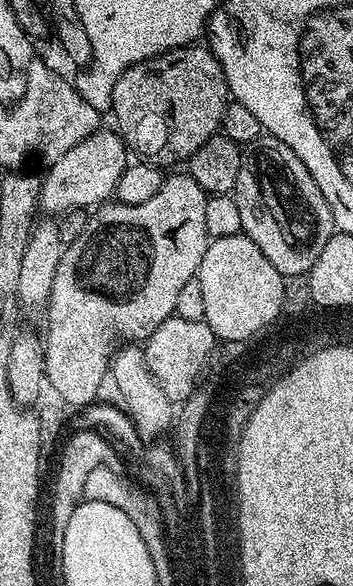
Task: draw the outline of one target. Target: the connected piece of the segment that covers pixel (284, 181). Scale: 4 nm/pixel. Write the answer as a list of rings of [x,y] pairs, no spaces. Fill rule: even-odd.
[[[262,135],[242,147],[241,157],[239,158],[239,178],[235,178],[235,186],[231,195],[235,206],[239,206],[239,222],[241,223],[242,233],[249,236],[251,242],[255,242],[255,246],[259,246],[259,250],[263,250],[263,258],[267,258],[267,262],[271,262],[271,266],[275,266],[275,270],[279,270],[279,274],[283,277],[304,276],[311,271],[319,258],[319,254],[323,254],[323,246],[327,246],[329,239],[335,235],[333,215],[327,206],[327,198],[323,198],[323,190],[319,190],[319,186],[315,186],[315,178],[311,178],[311,170],[307,170],[307,166],[303,166],[303,162],[299,162],[299,158],[295,154],[295,150],[291,150],[291,146],[279,142],[274,136]]]

